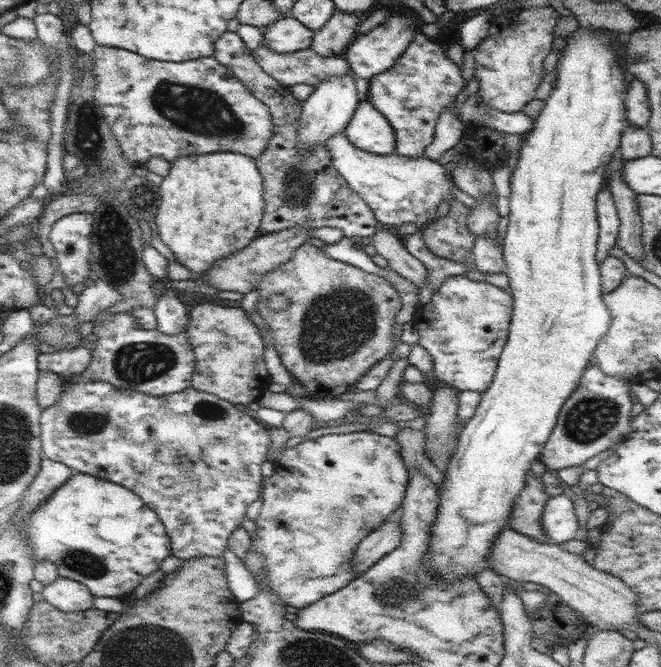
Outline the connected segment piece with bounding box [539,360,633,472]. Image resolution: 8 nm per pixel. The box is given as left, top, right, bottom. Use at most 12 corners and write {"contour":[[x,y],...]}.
{"contour":[[593,360],[540,460],[585,465],[629,432],[630,382]]}

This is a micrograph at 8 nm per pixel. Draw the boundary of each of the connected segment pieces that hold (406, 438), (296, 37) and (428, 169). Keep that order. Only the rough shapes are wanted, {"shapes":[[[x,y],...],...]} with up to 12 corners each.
{"shapes":[[[425,432],[396,434],[405,466],[421,470],[440,490],[445,474],[426,453]],[[290,15],[260,30],[274,52],[304,50],[315,32]],[[324,148],[381,225],[422,229],[456,186],[434,159]]]}

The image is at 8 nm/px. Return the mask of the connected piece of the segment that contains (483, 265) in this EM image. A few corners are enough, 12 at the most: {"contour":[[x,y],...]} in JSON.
{"contour":[[476,237],[470,256],[482,274],[505,268],[498,238]]}

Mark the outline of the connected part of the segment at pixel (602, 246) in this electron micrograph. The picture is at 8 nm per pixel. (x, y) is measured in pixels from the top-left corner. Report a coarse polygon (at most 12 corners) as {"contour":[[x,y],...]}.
{"contour":[[613,194],[596,196],[599,222],[596,260],[608,257],[620,226]]}

